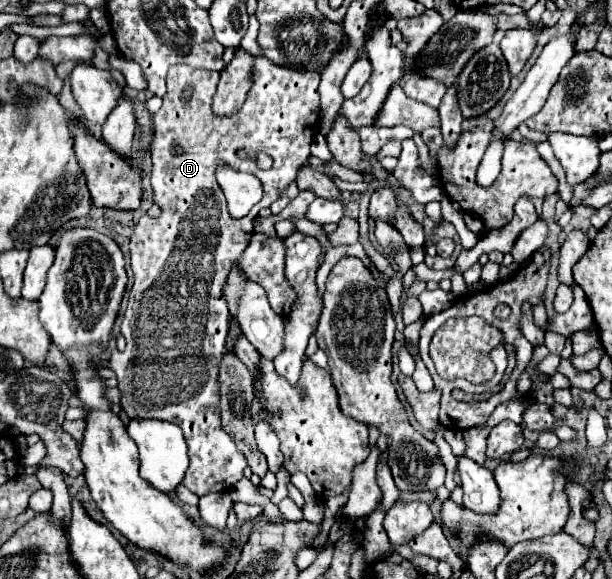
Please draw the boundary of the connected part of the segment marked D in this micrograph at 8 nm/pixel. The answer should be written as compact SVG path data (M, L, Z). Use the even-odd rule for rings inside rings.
M255 56L253 62L253 66L267 66L267 80L255 78L253 116L237 116L237 120L211 116L211 98L215 94L219 72L197 70L183 64L169 70L163 106L157 114L151 116L151 186L155 192L153 200L163 208L163 214L159 218L141 218L131 236L129 250L135 280L121 324L121 334L127 340L127 348L125 352L113 352L113 356L109 358L109 366L115 370L119 380L121 406L129 418L167 420L183 430L190 458L183 484L197 496L227 492L239 478L243 478L243 470L247 466L247 458L237 450L231 436L221 428L219 416L217 368L229 334L229 310L225 306L221 290L229 274L229 266L239 260L253 234L253 220L257 218L259 210L271 206L295 180L299 166L307 162L309 144L313 142L319 122L319 74L289 70L285 66L271 64L261 56ZM187 86L193 88L189 100L183 98ZM259 152L265 152L275 160L271 170L263 172L257 168L255 156ZM217 166L229 166L233 170L249 172L263 182L263 198L251 208L245 218L237 220L229 216L225 196L215 178Z

